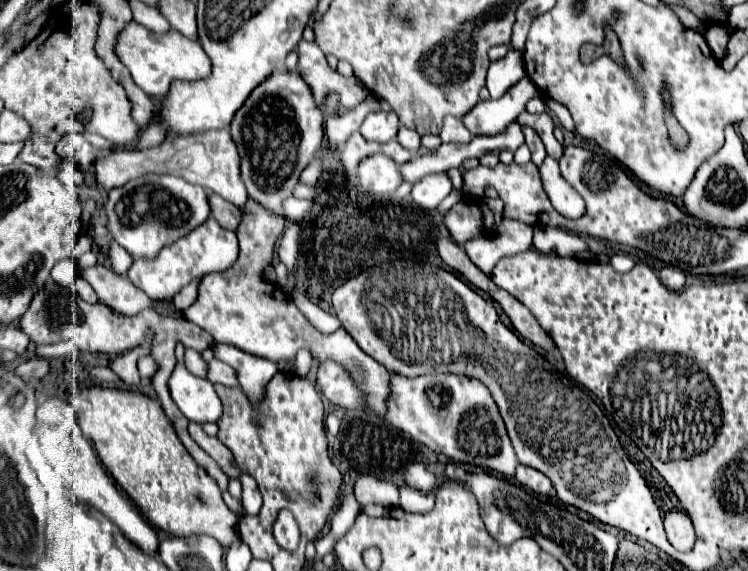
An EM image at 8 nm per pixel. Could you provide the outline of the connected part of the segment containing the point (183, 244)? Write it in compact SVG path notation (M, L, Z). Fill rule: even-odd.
M208 218L208 222L192 230L188 236L178 238L176 242L164 246L154 260L134 258L128 270L128 278L136 288L146 292L152 300L172 300L194 278L200 278L212 272L224 272L236 262L236 258L238 258L236 234L220 228L220 224L214 218Z

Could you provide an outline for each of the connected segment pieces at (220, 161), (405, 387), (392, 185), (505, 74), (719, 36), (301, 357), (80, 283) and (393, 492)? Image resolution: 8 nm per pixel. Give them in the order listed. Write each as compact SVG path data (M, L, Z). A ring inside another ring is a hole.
M210 130L204 134L194 134L188 140L168 138L164 144L150 148L150 150L114 150L94 162L96 182L106 192L116 186L126 184L128 180L144 172L158 172L158 174L166 172L166 174L182 176L188 182L204 186L206 190L222 196L224 200L236 204L238 208L244 208L248 200L244 182L240 182L240 156L228 130Z
M390 372L390 396L386 398L386 414L382 416L382 420L410 434L414 440L422 442L436 454L444 454L456 462L474 464L504 476L514 476L516 472L518 460L512 450L510 438L506 434L504 422L500 420L498 406L488 394L488 388L482 382L476 382L474 378L454 376L454 374L428 374L418 378L406 378L406 376Z
M372 154L364 158L358 166L358 178L362 186L380 194L394 192L402 184L396 162L384 154Z
M508 50L508 54L504 58L500 58L500 60L496 60L496 62L490 64L486 88L490 90L492 98L500 98L522 76L526 76L522 52Z
M716 24L714 28L710 28L706 32L706 42L718 60L722 60L726 54L726 44L728 44L730 34L732 34L732 30L726 24Z
M307 350L299 351L295 358L294 374L305 377L308 375L312 368L313 360Z
M82 276L76 278L74 290L76 290L76 294L78 294L82 300L86 300L86 302L90 302L90 304L94 304L94 302L98 300L98 298L96 298L96 292L92 290L92 286L90 286Z
M378 478L370 480L356 480L352 486L356 500L360 508L368 504L380 504L380 506L398 506L398 488L392 482L384 482Z

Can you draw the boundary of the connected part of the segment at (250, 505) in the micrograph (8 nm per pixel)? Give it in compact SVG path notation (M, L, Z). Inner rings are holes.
M242 474L240 482L242 482L242 508L244 508L244 512L258 514L260 506L262 506L262 496L260 496L256 480L250 474Z

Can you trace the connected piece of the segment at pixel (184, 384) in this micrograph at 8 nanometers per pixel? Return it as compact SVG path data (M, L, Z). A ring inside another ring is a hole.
M176 364L168 386L172 400L188 420L204 424L216 422L222 416L222 404L214 386L208 380L190 374L184 364Z

